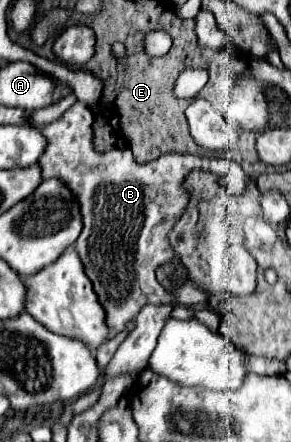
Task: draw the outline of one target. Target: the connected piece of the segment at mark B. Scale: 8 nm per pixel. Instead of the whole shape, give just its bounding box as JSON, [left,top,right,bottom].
[39,100,247,334]

